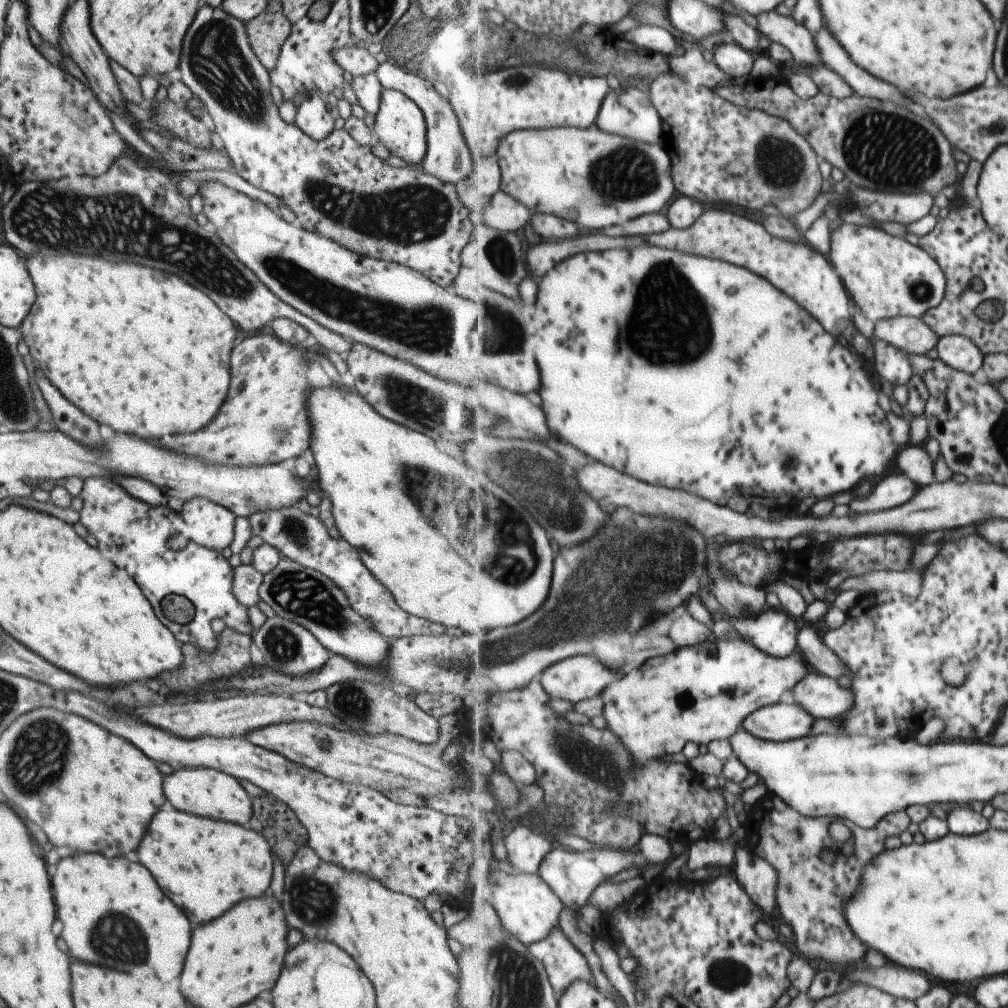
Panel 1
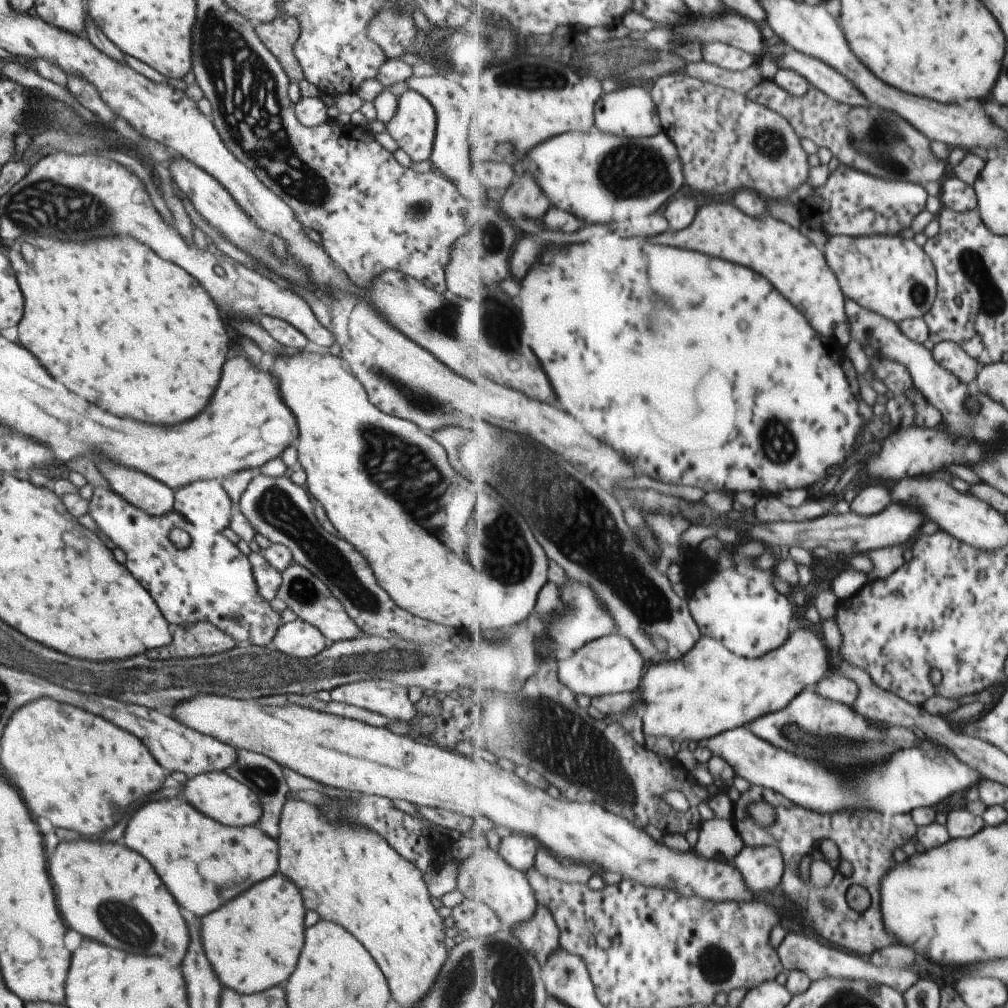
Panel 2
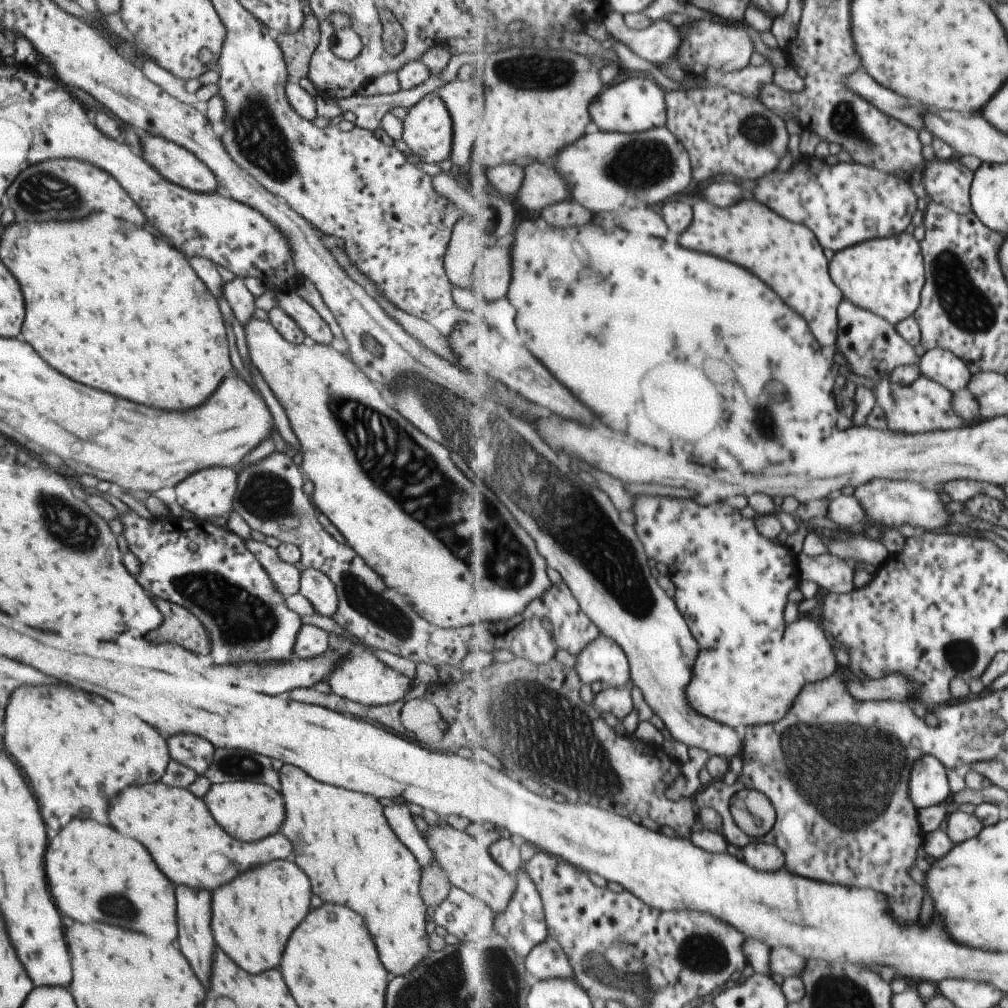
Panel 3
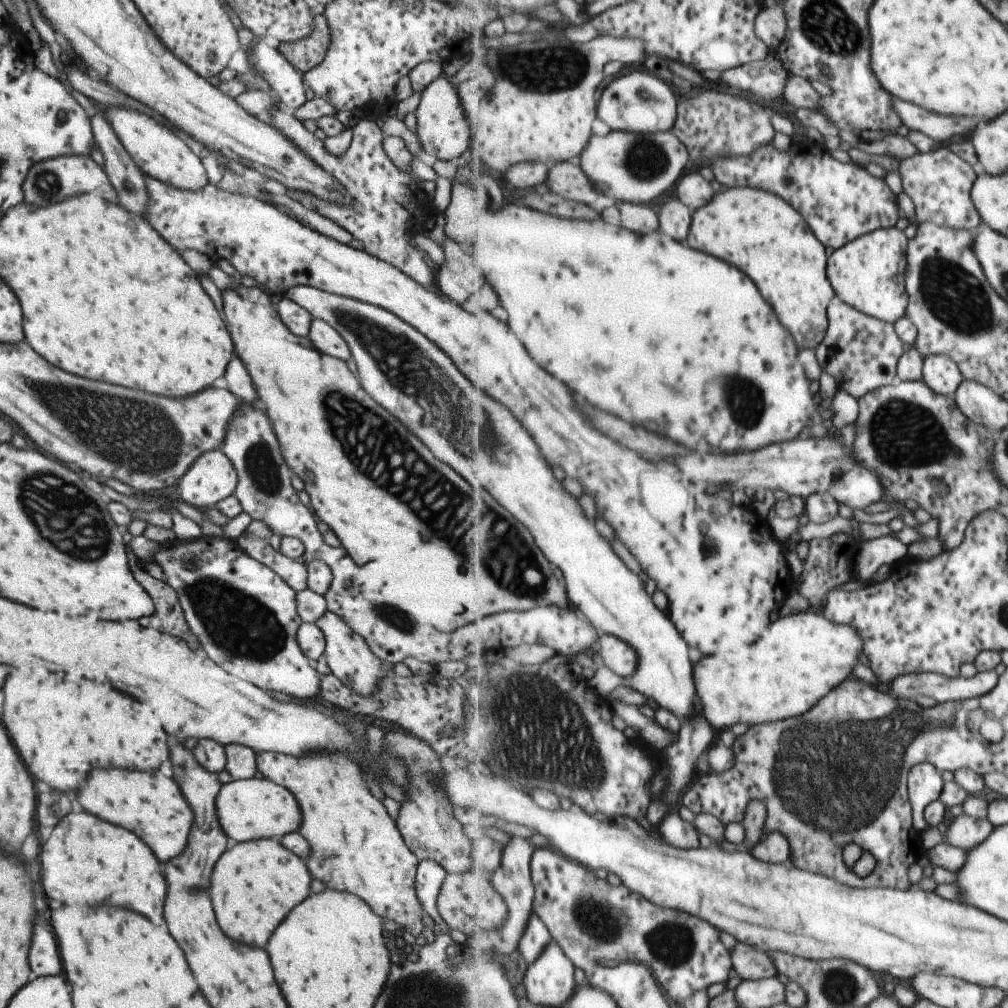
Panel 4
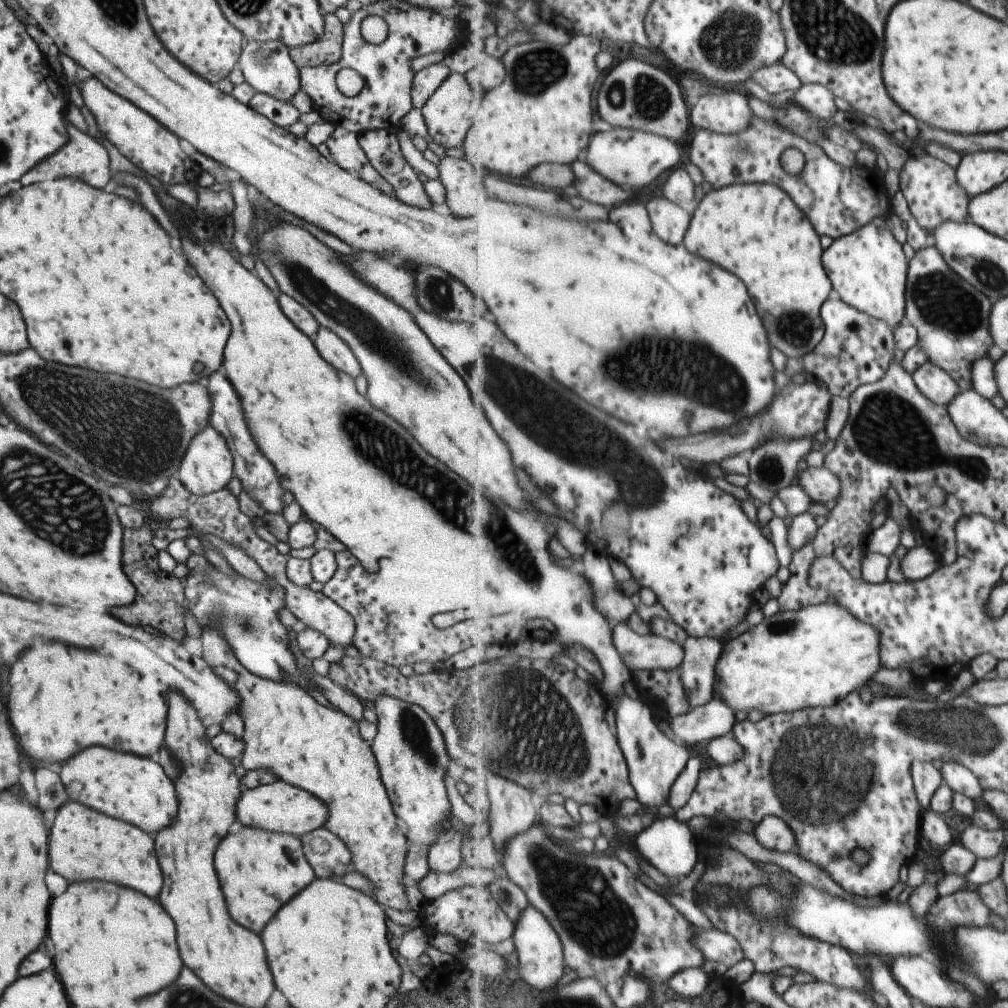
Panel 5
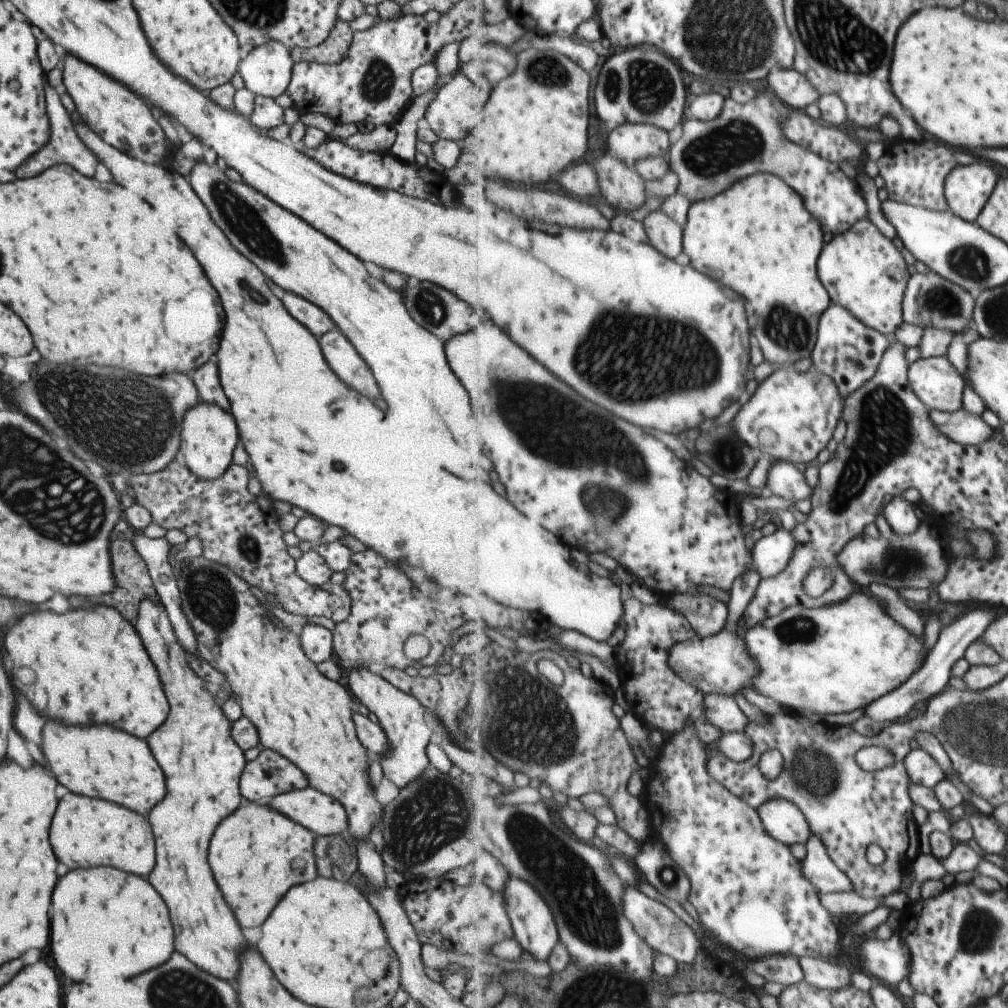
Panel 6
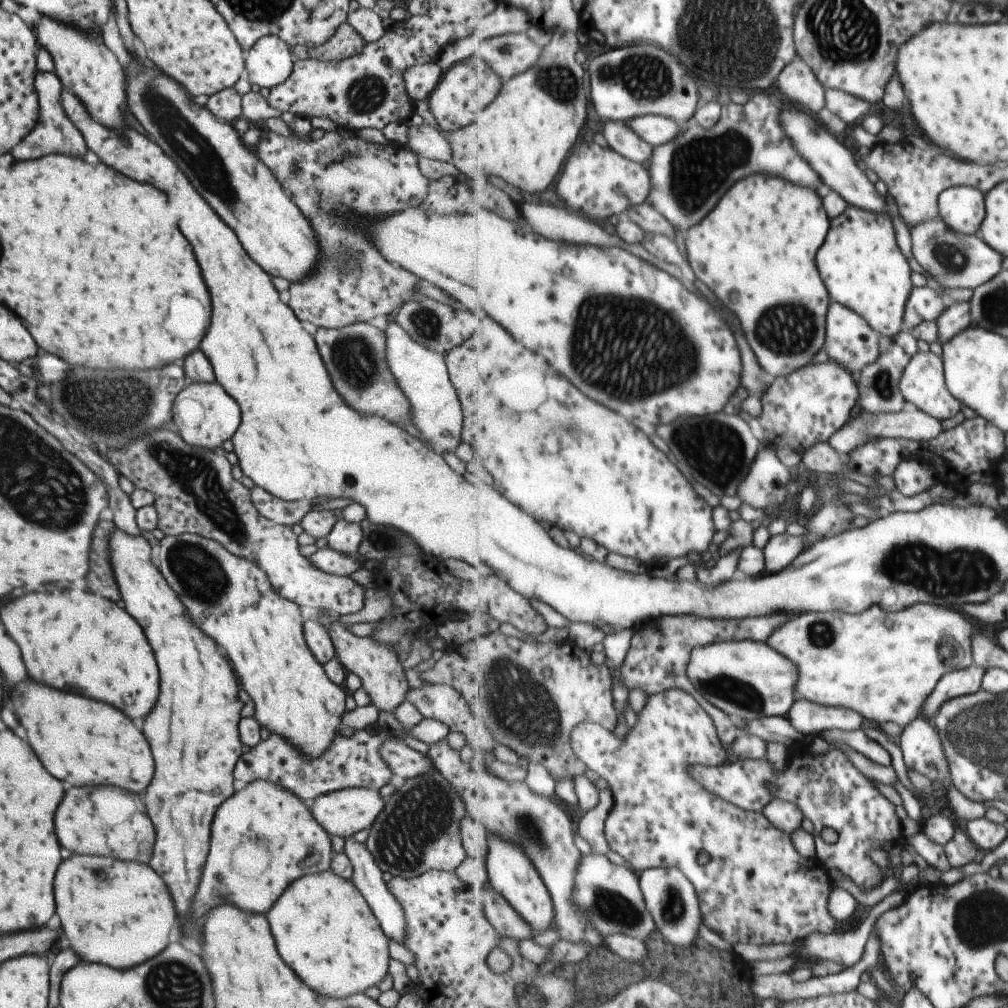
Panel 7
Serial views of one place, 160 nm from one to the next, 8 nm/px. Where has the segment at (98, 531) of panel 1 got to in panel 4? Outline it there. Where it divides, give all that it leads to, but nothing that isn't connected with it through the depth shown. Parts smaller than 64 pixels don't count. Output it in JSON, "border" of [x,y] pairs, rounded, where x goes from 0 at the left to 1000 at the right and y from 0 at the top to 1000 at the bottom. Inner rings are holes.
{"border":[[[198,532],[194,537],[188,539],[179,537],[178,541],[174,541],[174,537],[175,535],[160,541],[160,545],[158,548],[154,549],[151,558],[160,562],[164,575],[166,575],[165,578],[174,586],[179,605],[183,609],[186,621],[189,629],[192,629],[192,632],[196,635],[199,643],[201,643],[201,647],[203,647],[217,663],[221,663],[221,665],[227,667],[227,669],[233,669],[235,673],[241,673],[241,675],[249,677],[249,679],[255,681],[255,683],[261,683],[261,685],[263,685],[263,683],[267,683],[267,685],[277,685],[277,687],[281,687],[281,688],[295,690],[295,692],[313,692],[313,690],[315,690],[317,687],[318,671],[313,666],[311,658],[299,647],[294,636],[294,625],[300,618],[294,608],[294,587],[290,583],[287,583],[287,580],[268,563],[265,563],[262,560],[245,552],[233,538],[229,538],[227,535]]]}

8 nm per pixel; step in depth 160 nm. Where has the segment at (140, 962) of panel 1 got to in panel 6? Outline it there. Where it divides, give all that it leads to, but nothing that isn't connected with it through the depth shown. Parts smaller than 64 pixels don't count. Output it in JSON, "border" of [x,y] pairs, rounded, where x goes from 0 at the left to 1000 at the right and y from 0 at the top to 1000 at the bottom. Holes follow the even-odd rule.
{"border":[[[66,786],[53,808],[49,821],[49,835],[59,851],[68,863],[86,859],[112,859],[128,867],[146,869],[152,861],[152,829],[150,819],[142,810],[120,802],[118,798],[74,790]]]}

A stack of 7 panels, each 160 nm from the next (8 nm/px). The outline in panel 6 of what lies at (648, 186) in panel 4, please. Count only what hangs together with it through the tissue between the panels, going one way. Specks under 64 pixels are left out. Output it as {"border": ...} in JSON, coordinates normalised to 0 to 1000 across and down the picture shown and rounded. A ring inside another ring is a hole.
{"border":[[[620,122],[609,129],[610,131],[604,135],[604,141],[602,141],[602,151],[612,154],[626,165],[629,165],[632,158],[662,155],[666,147],[662,130],[644,122]]]}

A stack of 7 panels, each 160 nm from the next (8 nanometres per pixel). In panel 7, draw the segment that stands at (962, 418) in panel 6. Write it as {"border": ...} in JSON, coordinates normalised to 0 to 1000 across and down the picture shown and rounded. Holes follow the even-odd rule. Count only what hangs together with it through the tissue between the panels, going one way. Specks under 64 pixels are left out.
{"border":[[[900,401],[891,410],[850,410],[843,418],[840,418],[822,437],[830,448],[842,451],[857,439],[867,436],[908,436],[909,438],[926,438],[939,425],[934,421],[934,416],[913,408],[910,404]]]}

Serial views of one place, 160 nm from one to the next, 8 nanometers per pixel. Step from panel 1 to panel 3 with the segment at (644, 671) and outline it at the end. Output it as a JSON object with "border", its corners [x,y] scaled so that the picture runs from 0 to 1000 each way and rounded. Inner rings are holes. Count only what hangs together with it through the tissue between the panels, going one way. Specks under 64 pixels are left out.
{"border":[[[797,611],[777,625],[777,633],[769,643],[761,647],[751,643],[751,651],[735,645],[735,641],[717,645],[717,635],[715,643],[697,643],[695,635],[691,635],[693,651],[689,655],[688,675],[684,681],[685,699],[696,709],[730,724],[773,716],[781,710],[787,696],[790,697],[791,690],[802,679],[824,673],[830,667],[832,658],[826,636],[814,617]]]}

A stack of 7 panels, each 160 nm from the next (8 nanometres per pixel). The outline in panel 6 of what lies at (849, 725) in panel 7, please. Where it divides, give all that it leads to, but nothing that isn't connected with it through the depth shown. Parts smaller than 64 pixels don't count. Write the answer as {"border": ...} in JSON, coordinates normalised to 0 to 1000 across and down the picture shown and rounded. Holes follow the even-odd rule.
{"border":[[[971,602],[963,605],[951,614],[947,614],[942,620],[934,623],[932,632],[923,645],[919,658],[909,667],[898,679],[895,679],[889,686],[874,691],[868,697],[863,698],[855,711],[870,716],[872,720],[885,717],[889,712],[898,712],[912,696],[918,696],[931,688],[934,688],[941,679],[944,671],[944,661],[958,651],[958,645],[971,632],[976,631],[976,627],[987,615],[986,604],[982,602]]]}

